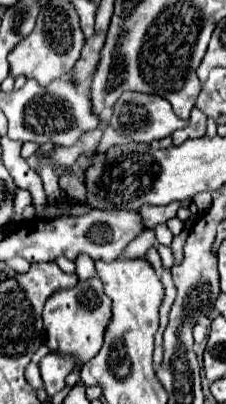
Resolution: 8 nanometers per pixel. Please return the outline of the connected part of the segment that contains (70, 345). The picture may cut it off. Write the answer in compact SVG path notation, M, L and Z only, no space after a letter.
M92 277L88 281L80 281L74 289L56 291L44 305L44 335L46 347L56 355L66 355L76 359L76 369L66 377L66 385L74 385L80 377L80 369L98 355L102 347L106 325L110 323L110 299L104 293L102 281Z

